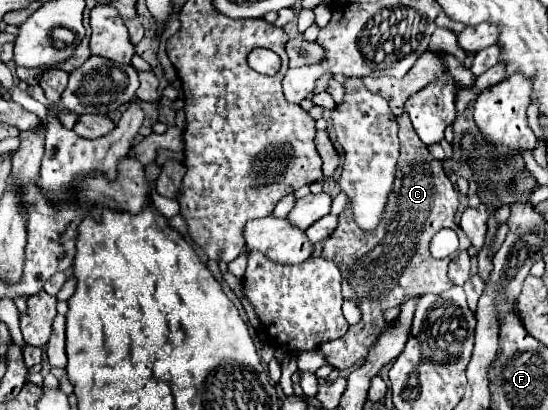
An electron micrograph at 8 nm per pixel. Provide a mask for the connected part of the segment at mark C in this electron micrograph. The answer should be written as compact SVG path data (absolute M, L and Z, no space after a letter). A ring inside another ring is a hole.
M406 112L398 116L398 126L398 176L386 204L386 218L374 234L364 234L354 224L352 212L346 206L346 210L338 218L334 234L324 242L322 248L322 258L330 258L342 270L344 294L348 294L350 300L358 302L362 310L360 322L350 326L342 338L334 342L324 342L320 346L328 364L332 366L356 366L366 360L366 354L374 348L378 336L392 326L392 322L384 318L388 302L406 302L406 298L420 296L418 290L432 290L434 294L438 294L454 286L446 276L448 264L454 256L436 260L428 250L428 244L438 230L456 230L460 236L460 250L468 250L471 246L460 226L454 222L454 214L458 208L458 192L446 178L440 160L436 160L414 134L412 122Z

